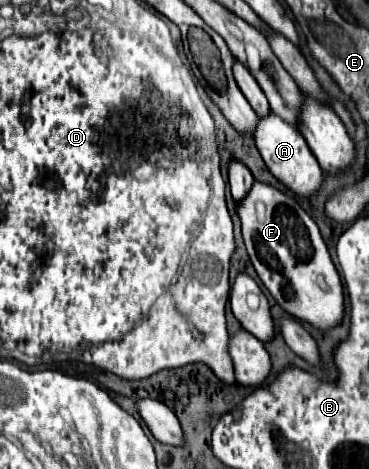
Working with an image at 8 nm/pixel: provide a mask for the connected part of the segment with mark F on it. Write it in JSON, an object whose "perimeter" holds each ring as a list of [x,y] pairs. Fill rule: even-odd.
{"perimeter":[[[254,181],[246,201],[236,205],[242,237],[248,257],[272,297],[280,307],[296,319],[304,319],[318,329],[328,329],[340,323],[344,313],[344,291],[340,275],[330,259],[328,247],[318,225],[302,209],[294,195],[288,195],[274,185]]]}

